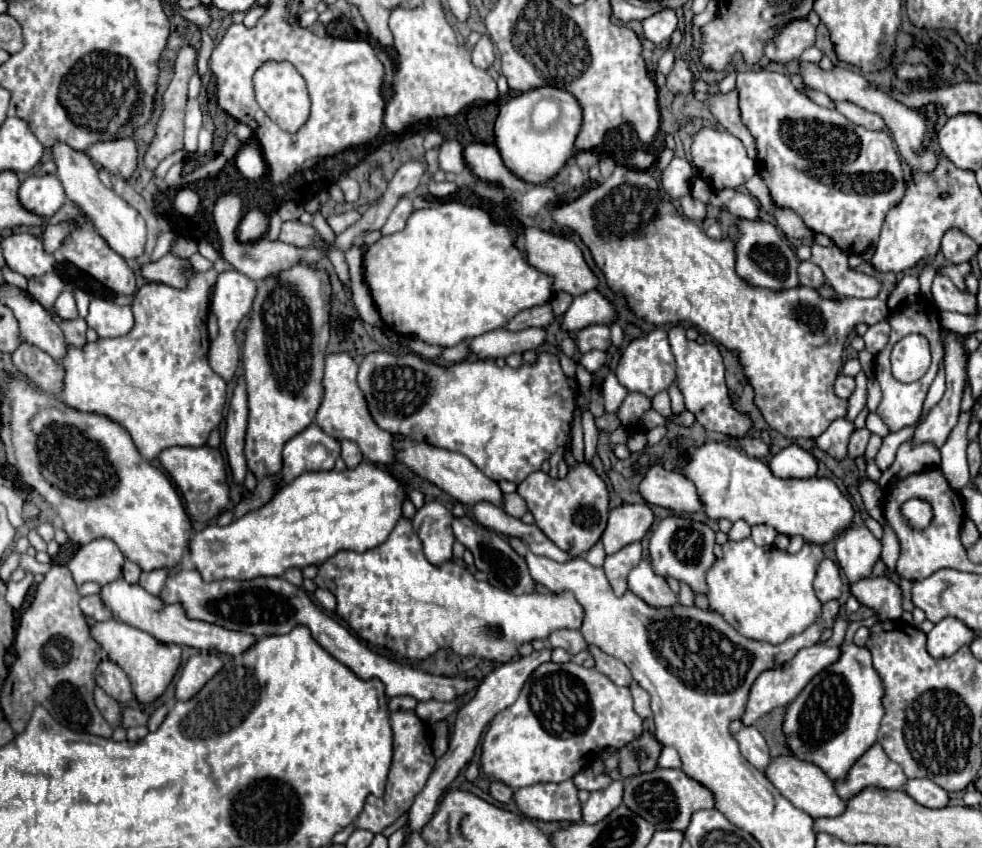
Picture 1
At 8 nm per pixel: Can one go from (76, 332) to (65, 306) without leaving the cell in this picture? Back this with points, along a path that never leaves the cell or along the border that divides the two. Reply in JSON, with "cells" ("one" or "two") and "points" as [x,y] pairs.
{"cells":"two","points":[[53,315],[56,315],[58,316],[58,318],[60,318],[60,320],[65,321],[75,320],[79,317]]}

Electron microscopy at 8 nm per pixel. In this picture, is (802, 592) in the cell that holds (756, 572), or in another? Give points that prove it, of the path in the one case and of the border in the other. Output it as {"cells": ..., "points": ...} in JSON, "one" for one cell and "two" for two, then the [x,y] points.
{"cells":"one","points":[[766,601]]}

